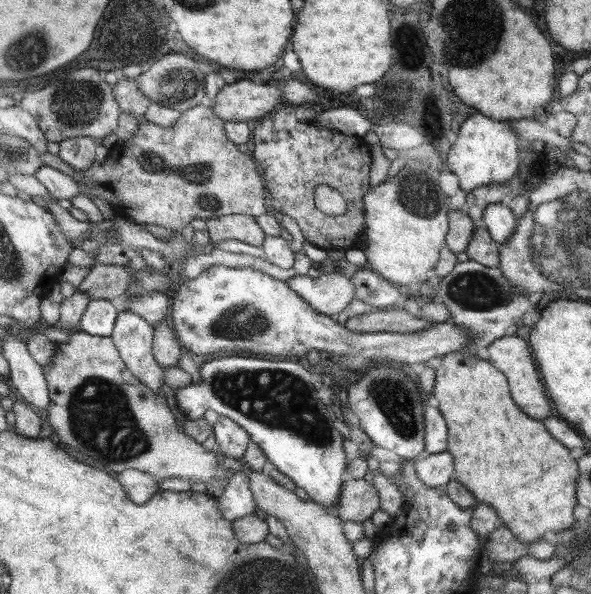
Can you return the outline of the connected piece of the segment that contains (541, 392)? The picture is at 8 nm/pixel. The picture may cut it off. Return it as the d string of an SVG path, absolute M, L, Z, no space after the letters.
M511 332L493 341L491 345L487 346L487 351L489 351L488 361L507 375L511 394L515 393L513 398L515 403L521 407L521 411L525 409L525 413L531 419L537 419L537 421L543 421L543 419L551 417L551 405L549 405L547 397L545 397L545 389L543 389L543 383L541 383L541 379L537 375L537 369L535 369L527 339L517 337Z

